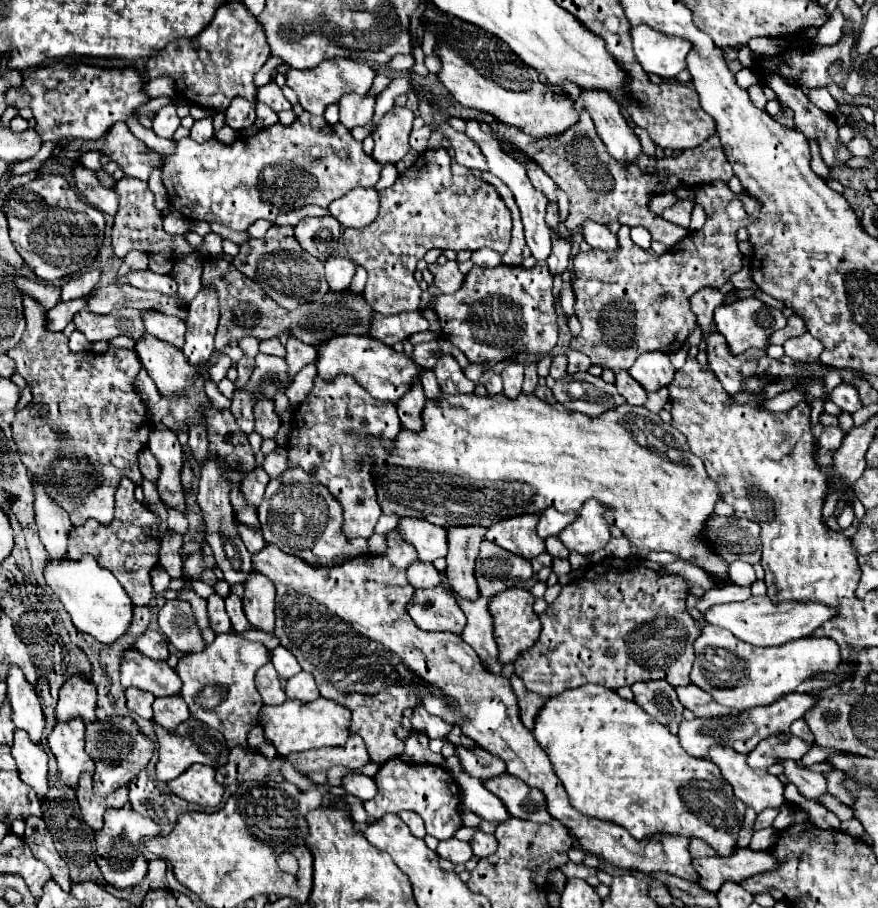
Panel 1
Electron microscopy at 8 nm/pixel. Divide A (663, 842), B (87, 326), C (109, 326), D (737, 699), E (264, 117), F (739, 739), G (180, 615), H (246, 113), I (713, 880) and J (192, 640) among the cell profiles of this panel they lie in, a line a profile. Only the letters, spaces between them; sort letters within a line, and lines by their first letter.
A
B C
D
E
F
G J
H
I

